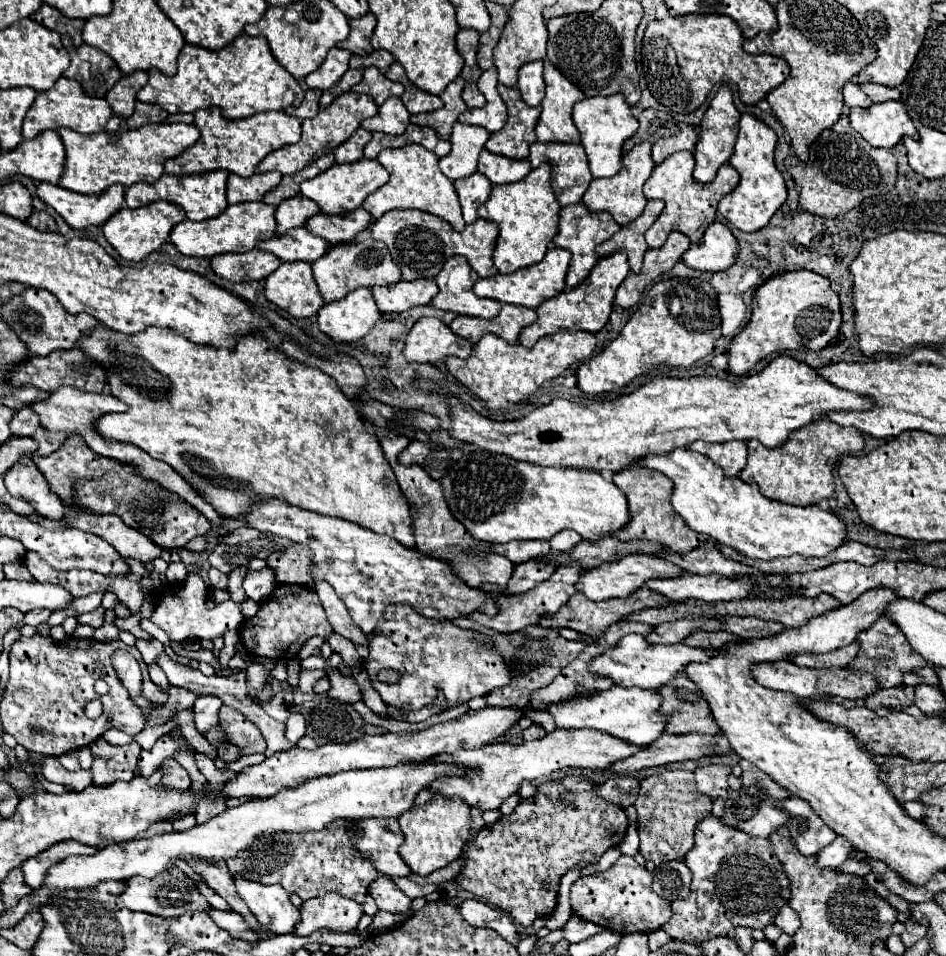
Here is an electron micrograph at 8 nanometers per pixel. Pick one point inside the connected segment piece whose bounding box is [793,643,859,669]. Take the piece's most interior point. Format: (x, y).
(842, 657)

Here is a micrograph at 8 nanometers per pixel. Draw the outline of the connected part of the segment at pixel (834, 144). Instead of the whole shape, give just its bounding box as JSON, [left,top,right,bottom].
[785,113,897,219]

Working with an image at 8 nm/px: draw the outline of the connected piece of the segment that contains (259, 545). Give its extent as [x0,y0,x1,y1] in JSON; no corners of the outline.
[209,527,291,575]

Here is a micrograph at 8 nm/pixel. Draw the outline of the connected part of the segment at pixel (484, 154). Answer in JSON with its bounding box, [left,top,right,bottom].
[479,151,531,183]

